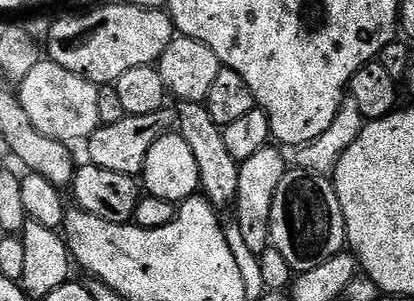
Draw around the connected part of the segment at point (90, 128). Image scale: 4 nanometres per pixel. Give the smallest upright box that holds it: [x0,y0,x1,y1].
[18,61,102,145]

